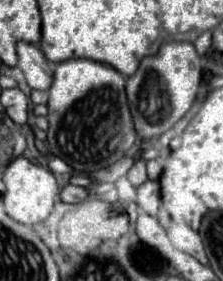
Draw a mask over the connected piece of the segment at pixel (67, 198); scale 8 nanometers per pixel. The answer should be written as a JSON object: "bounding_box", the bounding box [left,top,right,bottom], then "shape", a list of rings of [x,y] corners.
{"bounding_box":[59,185,89,203],"shape":[[[67,185],[61,189],[59,193],[59,199],[63,203],[81,203],[89,197],[89,191],[87,189],[81,189],[81,187],[75,187],[75,185]]]}

